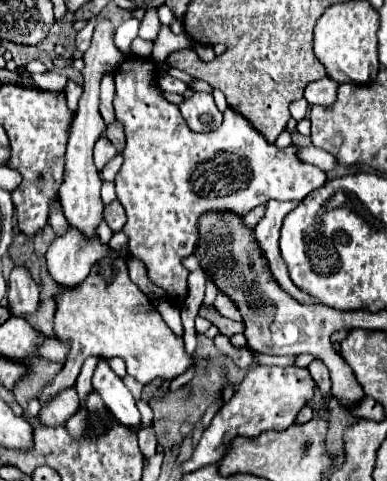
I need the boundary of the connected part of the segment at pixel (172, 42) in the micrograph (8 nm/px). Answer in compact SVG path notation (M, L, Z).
M167 25L161 27L157 39L155 39L155 45L153 45L153 55L163 63L167 59L169 53L177 51L177 49L185 49L185 47L191 47L191 39L187 33L181 33L181 35L175 35Z

